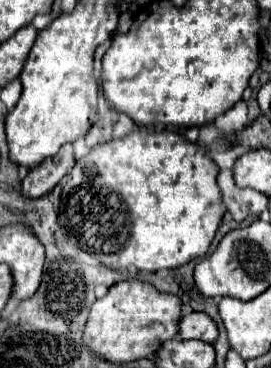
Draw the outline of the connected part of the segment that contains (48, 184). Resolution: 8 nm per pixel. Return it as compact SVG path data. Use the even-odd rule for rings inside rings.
M61 147L61 151L53 155L53 159L45 159L45 163L27 173L21 183L21 195L25 195L27 199L39 199L47 195L71 171L73 165L73 147Z

